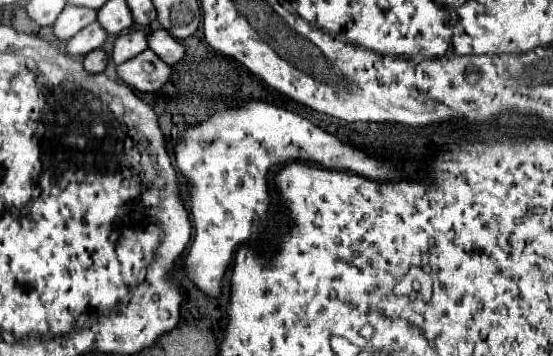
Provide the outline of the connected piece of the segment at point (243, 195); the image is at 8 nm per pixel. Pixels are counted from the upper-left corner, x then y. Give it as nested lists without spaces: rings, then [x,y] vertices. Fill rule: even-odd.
[[[253,100],[237,110],[217,112],[207,122],[187,128],[187,132],[181,136],[179,144],[175,146],[175,158],[177,158],[177,166],[181,168],[183,176],[191,184],[191,214],[193,214],[193,226],[195,226],[195,238],[185,258],[185,266],[187,266],[191,280],[197,284],[197,288],[211,296],[219,296],[223,274],[229,262],[233,260],[235,250],[249,242],[253,220],[265,218],[265,212],[269,208],[265,174],[269,172],[271,166],[283,164],[289,160],[305,160],[305,162],[317,162],[323,168],[331,168],[331,170],[353,170],[355,174],[375,178],[375,180],[397,176],[393,168],[343,144],[335,136],[313,126],[307,118],[293,114],[289,110],[283,110],[279,106],[259,102],[259,100]]]

